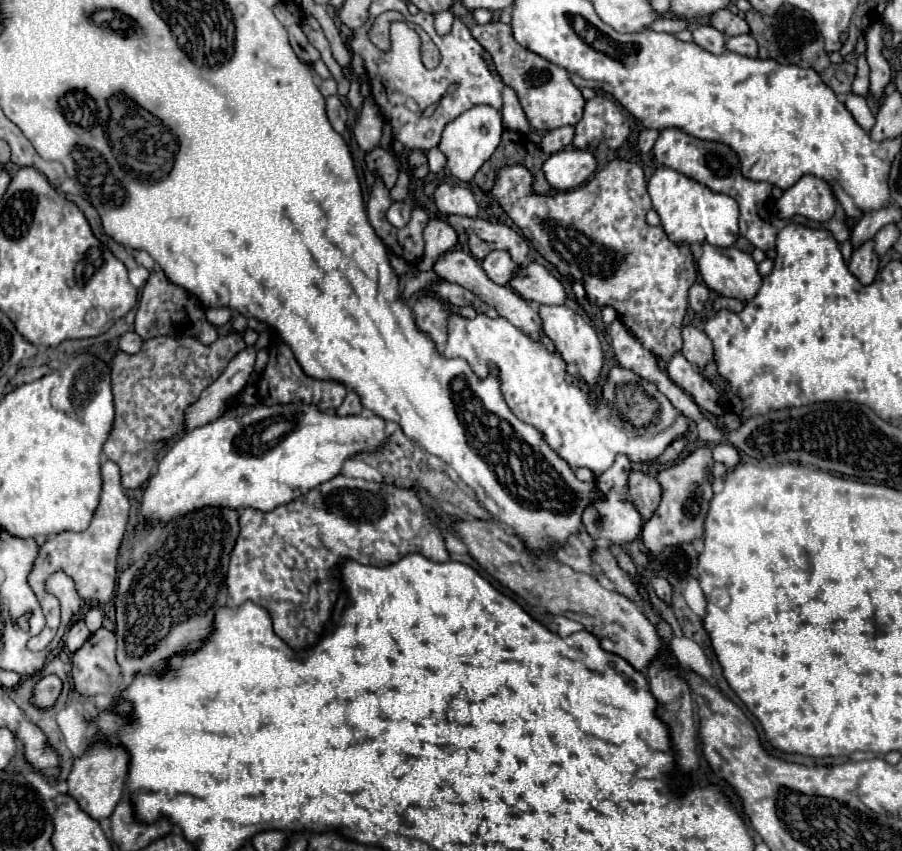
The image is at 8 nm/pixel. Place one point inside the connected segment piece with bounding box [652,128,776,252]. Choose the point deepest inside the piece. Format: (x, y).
(715, 165)

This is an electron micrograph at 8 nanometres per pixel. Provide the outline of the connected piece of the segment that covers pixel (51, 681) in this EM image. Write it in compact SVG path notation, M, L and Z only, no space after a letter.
M46 676L38 682L38 686L34 688L34 704L40 708L52 706L54 700L58 698L62 690L62 682L56 676Z

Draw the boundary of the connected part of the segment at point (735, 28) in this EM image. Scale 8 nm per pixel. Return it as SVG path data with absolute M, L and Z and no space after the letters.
M720 10L718 14L712 14L710 24L720 30L724 36L738 36L738 34L750 34L750 28L744 18L732 14L730 10Z

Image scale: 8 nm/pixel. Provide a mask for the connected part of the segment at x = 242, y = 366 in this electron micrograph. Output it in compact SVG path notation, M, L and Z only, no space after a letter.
M254 346L244 348L230 360L220 378L202 392L202 398L194 406L190 406L190 410L186 410L186 430L194 430L198 426L214 422L224 414L226 402L240 394L246 386L246 380L254 370L254 360Z

